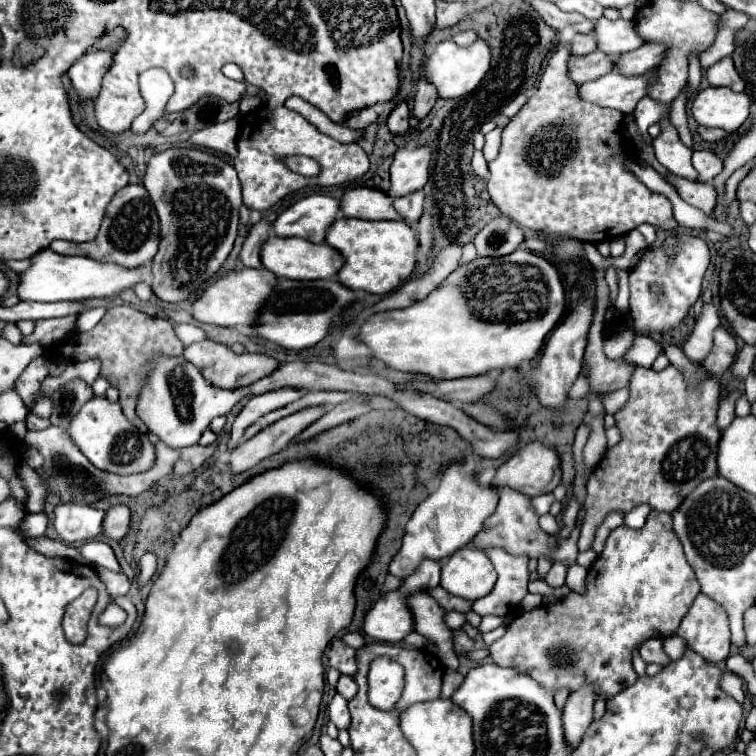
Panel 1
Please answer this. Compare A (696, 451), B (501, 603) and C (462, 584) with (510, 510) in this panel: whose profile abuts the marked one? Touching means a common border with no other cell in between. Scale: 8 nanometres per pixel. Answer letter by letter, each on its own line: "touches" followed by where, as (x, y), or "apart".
A: touches (578, 540)
B: touches (507, 551)
C: touches (476, 547)

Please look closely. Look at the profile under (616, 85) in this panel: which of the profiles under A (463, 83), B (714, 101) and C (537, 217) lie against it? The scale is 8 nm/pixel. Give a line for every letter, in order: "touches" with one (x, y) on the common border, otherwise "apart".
A: apart
B: apart
C: touches (596, 104)

